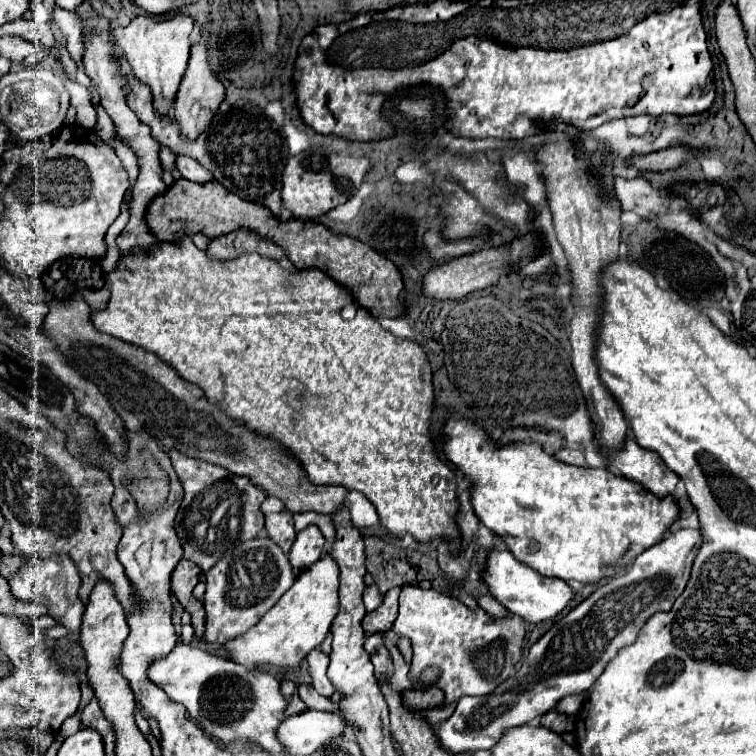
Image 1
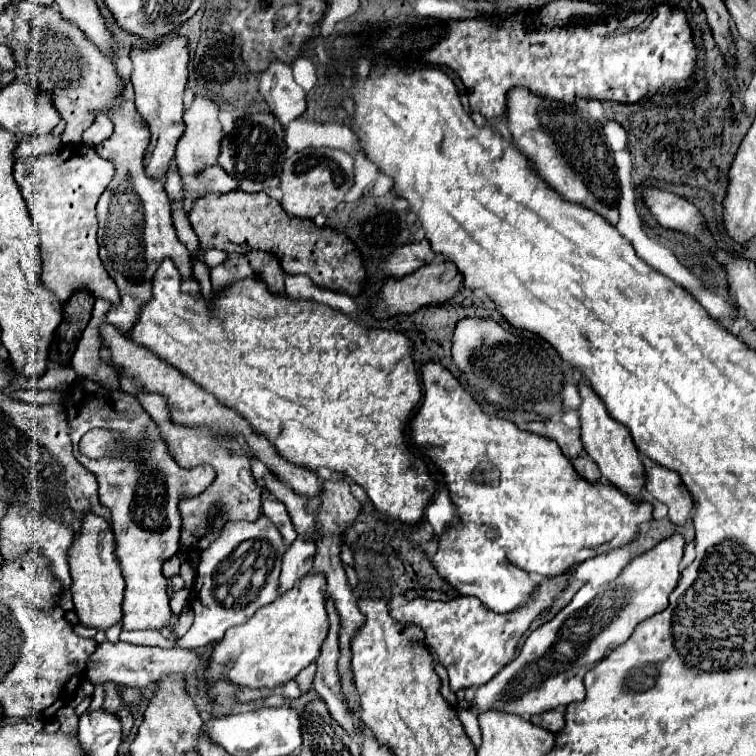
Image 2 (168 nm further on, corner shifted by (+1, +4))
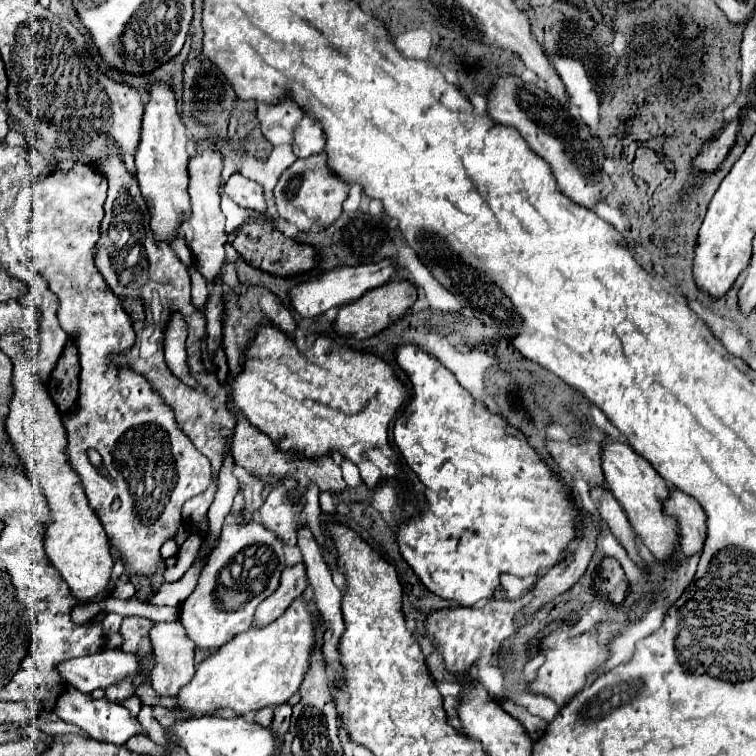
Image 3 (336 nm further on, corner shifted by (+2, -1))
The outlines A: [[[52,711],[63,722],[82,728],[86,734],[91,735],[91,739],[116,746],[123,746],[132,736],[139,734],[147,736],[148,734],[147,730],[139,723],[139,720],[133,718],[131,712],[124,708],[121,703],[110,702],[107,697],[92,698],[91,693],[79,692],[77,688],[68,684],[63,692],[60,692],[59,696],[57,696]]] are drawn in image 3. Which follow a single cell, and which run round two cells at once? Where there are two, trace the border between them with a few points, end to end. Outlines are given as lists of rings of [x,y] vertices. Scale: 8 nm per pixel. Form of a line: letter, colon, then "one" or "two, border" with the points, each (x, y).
A: one

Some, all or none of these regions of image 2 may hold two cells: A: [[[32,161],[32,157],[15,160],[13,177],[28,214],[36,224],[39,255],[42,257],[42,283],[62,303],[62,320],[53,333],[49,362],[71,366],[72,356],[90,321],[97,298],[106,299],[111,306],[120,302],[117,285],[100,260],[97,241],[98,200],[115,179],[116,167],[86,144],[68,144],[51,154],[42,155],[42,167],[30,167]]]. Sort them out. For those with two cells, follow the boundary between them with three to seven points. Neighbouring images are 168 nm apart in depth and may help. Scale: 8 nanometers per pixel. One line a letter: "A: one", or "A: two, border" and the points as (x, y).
A: two, border (96, 298), (88, 289), (80, 288), (62, 303)

